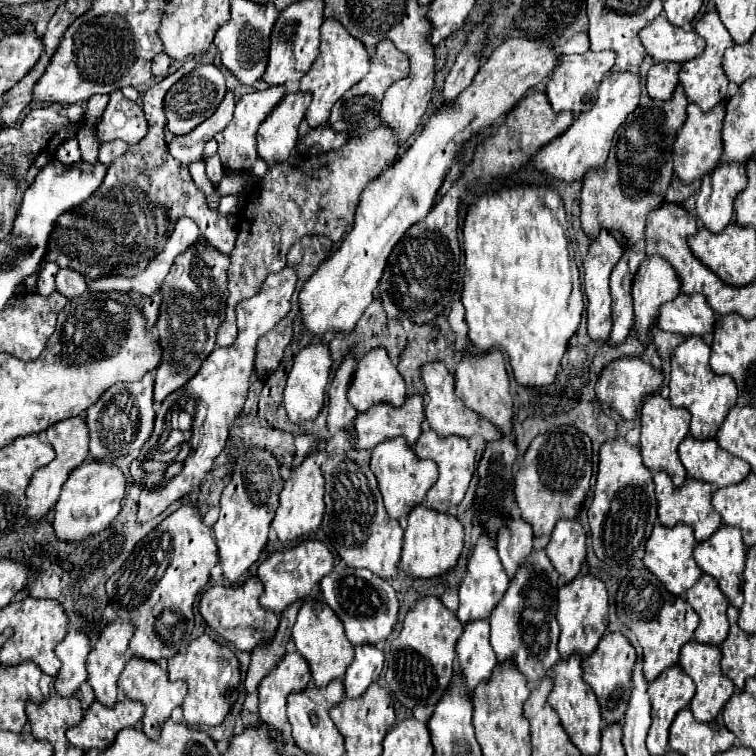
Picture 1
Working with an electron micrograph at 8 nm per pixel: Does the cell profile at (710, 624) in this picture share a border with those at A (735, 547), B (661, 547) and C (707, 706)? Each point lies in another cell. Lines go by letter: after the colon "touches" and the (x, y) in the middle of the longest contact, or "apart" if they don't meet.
A: touches (718, 586)
B: touches (693, 584)
C: touches (705, 643)

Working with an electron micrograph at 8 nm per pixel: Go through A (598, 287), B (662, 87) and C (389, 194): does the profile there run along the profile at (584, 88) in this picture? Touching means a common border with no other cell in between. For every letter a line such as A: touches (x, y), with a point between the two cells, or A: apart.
A: apart
B: apart
C: touches (554, 69)

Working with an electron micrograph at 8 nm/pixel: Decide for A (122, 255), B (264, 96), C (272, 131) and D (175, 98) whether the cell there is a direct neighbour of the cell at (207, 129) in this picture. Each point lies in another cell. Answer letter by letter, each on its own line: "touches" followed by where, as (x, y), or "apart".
A: touches (174, 158)
B: touches (229, 120)
C: apart
D: touches (205, 118)

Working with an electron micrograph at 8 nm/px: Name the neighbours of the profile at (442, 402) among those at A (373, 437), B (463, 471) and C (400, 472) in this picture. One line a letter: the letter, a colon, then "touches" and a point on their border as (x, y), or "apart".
A: touches (424, 407)
B: touches (448, 435)
C: apart

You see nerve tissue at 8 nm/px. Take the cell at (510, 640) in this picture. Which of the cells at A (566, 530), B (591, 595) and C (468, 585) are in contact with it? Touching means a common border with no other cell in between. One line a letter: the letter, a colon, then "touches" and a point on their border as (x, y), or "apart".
A: touches (552, 564)
B: touches (557, 620)
C: touches (499, 600)

